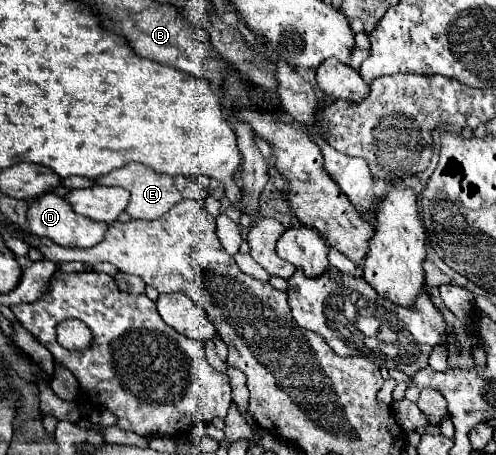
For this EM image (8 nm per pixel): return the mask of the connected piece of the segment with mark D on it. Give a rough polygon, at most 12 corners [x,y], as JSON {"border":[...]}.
{"border":[[53,192],[29,202],[27,230],[59,246],[89,248],[105,222],[73,214]]}

